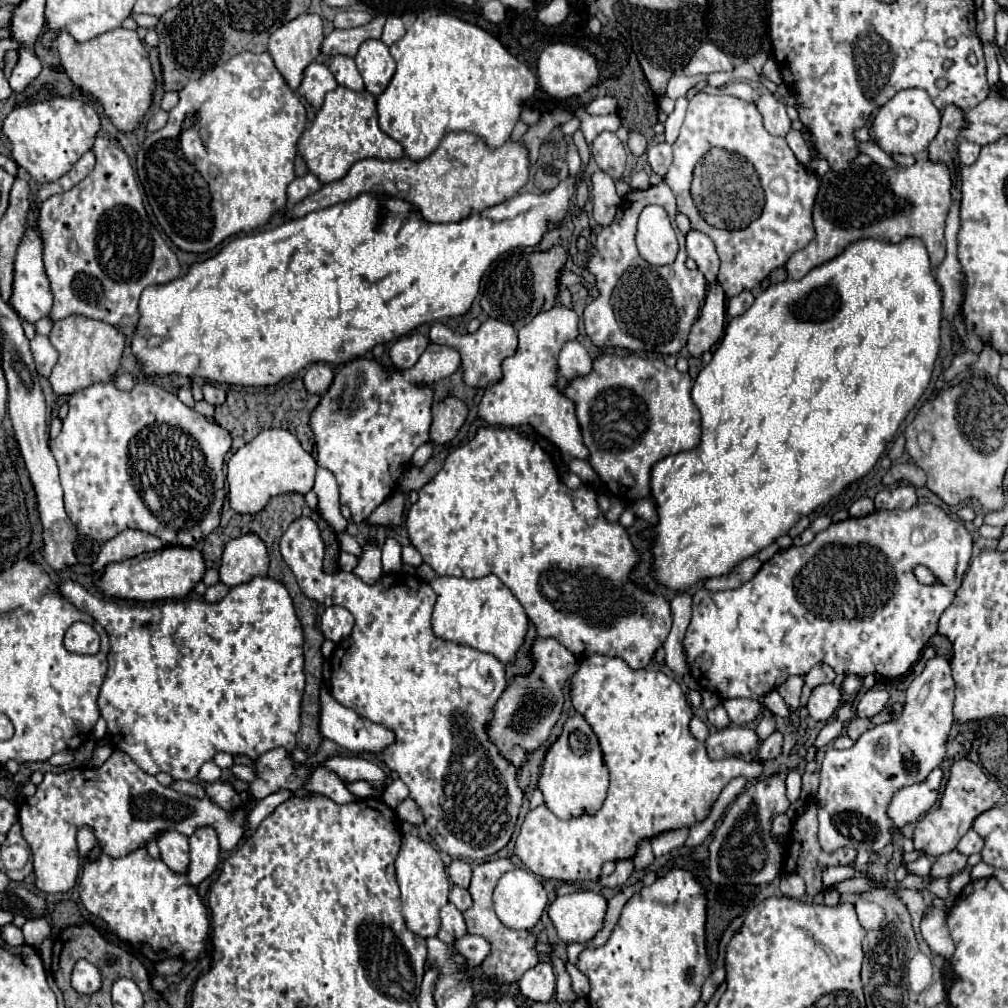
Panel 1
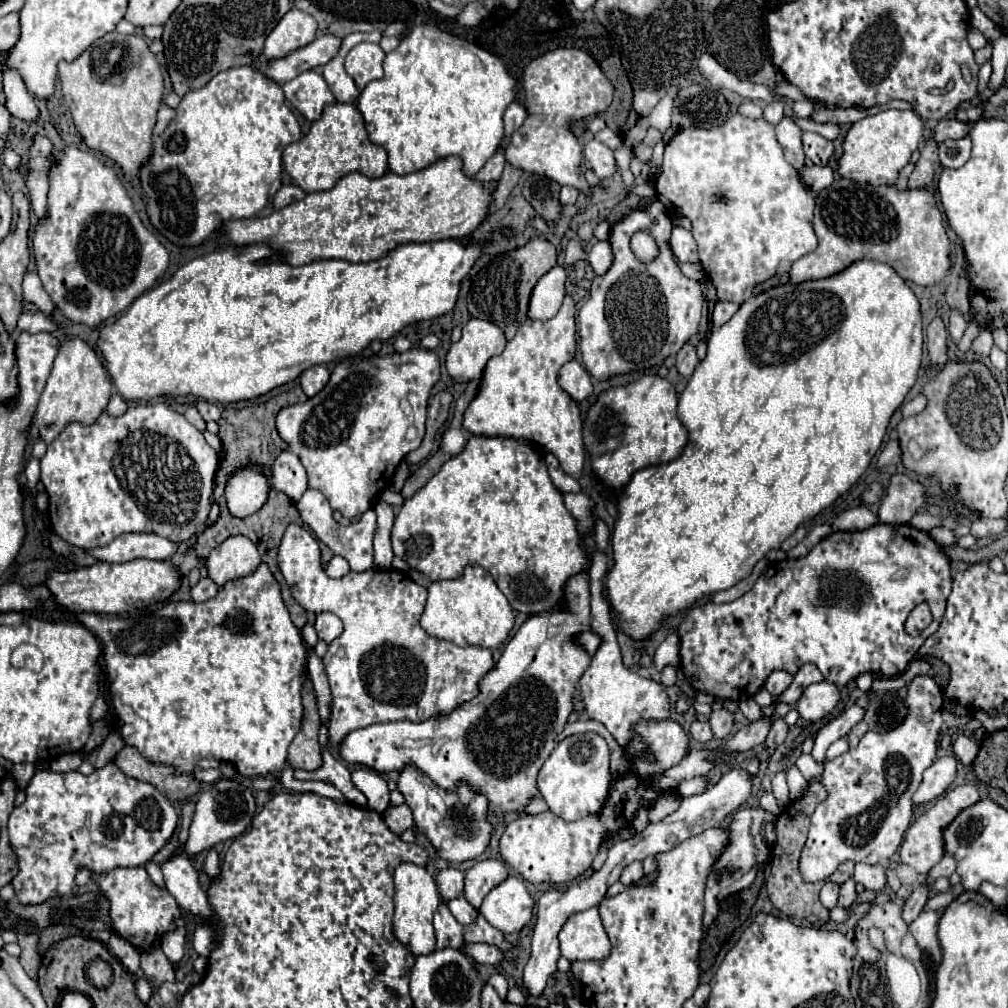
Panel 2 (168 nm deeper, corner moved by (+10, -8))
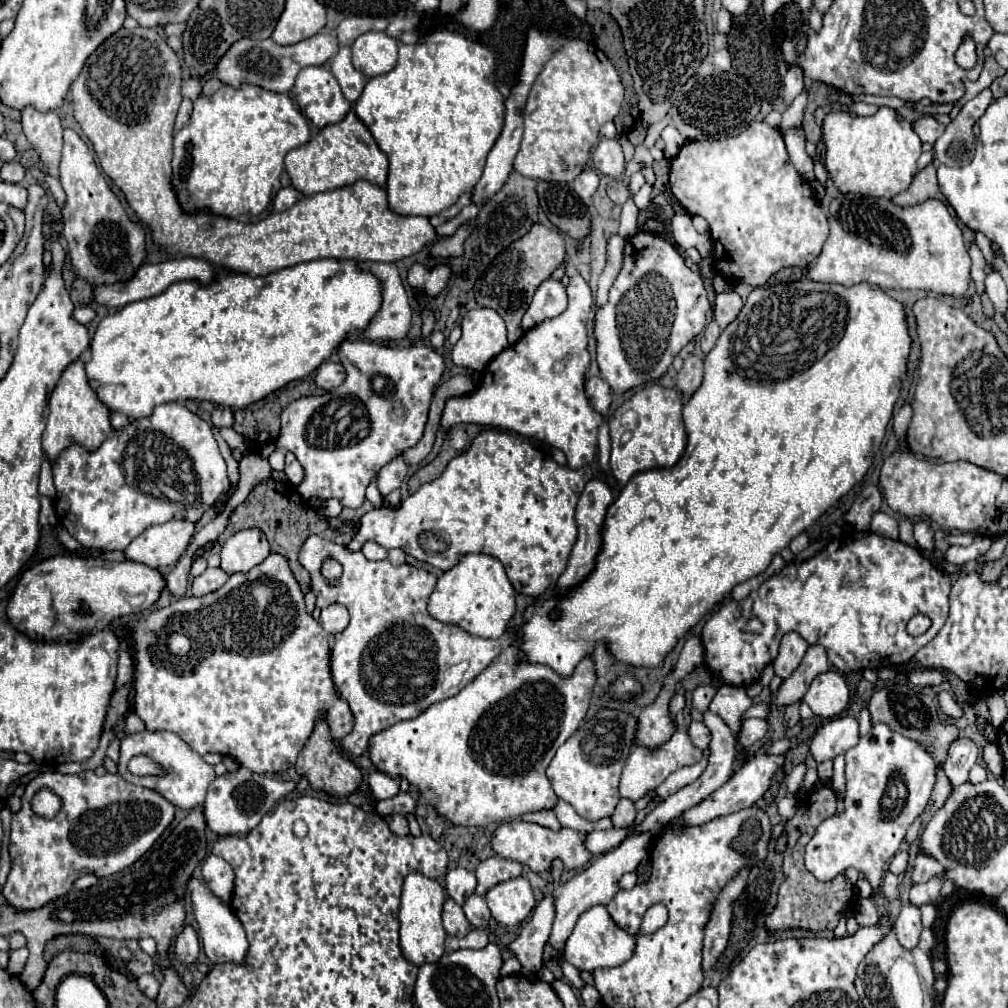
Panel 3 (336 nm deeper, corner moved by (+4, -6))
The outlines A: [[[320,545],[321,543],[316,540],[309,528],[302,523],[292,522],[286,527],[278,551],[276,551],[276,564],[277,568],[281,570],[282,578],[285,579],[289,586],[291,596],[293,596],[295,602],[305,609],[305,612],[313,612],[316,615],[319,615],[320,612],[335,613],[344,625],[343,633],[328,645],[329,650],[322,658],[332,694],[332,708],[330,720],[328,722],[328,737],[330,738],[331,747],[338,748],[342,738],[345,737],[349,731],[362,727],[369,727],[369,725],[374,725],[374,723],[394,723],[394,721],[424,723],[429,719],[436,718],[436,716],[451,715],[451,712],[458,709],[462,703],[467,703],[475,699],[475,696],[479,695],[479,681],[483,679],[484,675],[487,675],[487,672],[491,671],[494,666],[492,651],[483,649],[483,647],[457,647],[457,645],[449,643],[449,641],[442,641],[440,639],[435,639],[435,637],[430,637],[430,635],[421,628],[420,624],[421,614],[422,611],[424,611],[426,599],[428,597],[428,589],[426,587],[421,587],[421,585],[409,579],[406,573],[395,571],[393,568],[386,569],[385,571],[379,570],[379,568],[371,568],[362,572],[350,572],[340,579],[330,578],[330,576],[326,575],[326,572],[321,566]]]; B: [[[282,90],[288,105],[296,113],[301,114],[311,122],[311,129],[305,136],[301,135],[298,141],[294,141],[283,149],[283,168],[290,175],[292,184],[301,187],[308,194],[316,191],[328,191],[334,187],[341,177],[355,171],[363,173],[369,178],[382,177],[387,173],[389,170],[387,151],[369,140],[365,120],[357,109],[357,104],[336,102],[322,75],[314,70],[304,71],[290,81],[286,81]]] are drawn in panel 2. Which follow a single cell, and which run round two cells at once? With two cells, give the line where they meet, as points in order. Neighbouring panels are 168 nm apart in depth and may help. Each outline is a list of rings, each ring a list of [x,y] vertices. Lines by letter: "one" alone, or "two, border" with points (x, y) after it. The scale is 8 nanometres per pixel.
A: one
B: two, border (335, 102), (327, 104), (321, 110), (318, 117), (311, 122)

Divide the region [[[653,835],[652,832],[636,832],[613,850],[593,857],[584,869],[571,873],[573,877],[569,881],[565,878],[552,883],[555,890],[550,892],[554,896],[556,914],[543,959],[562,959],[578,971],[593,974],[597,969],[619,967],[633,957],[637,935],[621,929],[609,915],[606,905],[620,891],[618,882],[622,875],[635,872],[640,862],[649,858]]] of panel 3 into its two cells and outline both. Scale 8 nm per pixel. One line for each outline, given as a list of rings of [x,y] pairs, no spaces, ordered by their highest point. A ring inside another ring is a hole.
[[[636,832],[635,835],[624,838],[624,841],[615,846],[613,850],[600,854],[589,862],[587,867],[571,873],[573,877],[566,881],[567,878],[560,882],[553,882],[551,894],[554,896],[554,908],[556,911],[553,927],[549,936],[548,943],[556,949],[561,949],[569,934],[573,931],[573,926],[577,922],[581,913],[595,905],[608,905],[613,900],[617,892],[620,891],[618,882],[622,875],[635,872],[641,861],[650,856],[650,846],[652,844],[652,832]]]
[[[595,905],[578,917],[564,947],[559,950],[547,942],[542,958],[545,960],[562,959],[576,967],[578,971],[593,974],[597,969],[612,969],[612,967],[619,967],[619,965],[627,962],[628,959],[633,957],[637,939],[636,934],[627,933],[613,921],[607,911],[607,906]]]

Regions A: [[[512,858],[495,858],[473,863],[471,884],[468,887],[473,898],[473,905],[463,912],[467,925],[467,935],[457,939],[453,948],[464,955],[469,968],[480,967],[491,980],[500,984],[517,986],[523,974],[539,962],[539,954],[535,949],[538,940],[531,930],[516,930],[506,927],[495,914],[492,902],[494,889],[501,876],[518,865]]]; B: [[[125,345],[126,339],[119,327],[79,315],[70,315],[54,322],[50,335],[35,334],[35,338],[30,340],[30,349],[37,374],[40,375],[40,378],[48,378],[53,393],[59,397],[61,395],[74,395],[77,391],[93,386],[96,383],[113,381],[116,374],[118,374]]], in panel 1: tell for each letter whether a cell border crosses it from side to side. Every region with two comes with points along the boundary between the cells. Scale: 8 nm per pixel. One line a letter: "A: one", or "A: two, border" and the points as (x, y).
A: two, border (468, 934), (482, 936), (490, 943), (490, 952), (482, 961), (481, 966)
B: two, border (48, 335), (49, 342), (57, 354), (57, 360), (48, 377)

